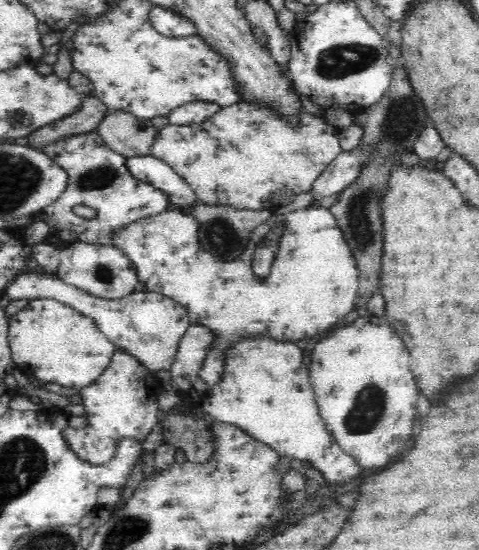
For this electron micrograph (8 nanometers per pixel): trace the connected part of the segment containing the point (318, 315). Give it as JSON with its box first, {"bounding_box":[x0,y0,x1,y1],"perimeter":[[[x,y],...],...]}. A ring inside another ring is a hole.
{"bounding_box":[114,206,359,386],"perimeter":[[[312,206],[305,209],[299,209],[295,211],[289,211],[287,214],[279,214],[273,212],[272,216],[263,221],[259,227],[253,229],[251,234],[251,239],[249,240],[248,246],[245,248],[245,251],[242,255],[237,258],[237,261],[233,260],[219,260],[213,257],[211,254],[207,253],[200,245],[197,237],[197,220],[193,216],[180,212],[178,210],[174,211],[164,211],[159,213],[159,215],[152,215],[148,218],[139,220],[138,222],[129,224],[115,239],[114,245],[117,246],[121,251],[124,251],[127,254],[127,257],[131,259],[134,263],[135,269],[138,273],[138,278],[141,283],[145,283],[145,290],[152,292],[159,292],[160,294],[166,295],[169,298],[173,298],[177,303],[180,303],[181,306],[185,308],[187,314],[190,317],[192,325],[201,325],[207,327],[207,330],[211,331],[214,335],[214,345],[212,346],[212,351],[209,351],[207,357],[205,358],[203,367],[200,369],[201,378],[205,381],[205,384],[209,386],[215,386],[217,383],[221,382],[223,378],[224,367],[226,354],[233,349],[233,345],[238,343],[238,341],[243,341],[243,339],[275,339],[279,342],[293,342],[295,343],[297,339],[303,339],[303,337],[313,337],[315,333],[321,333],[321,331],[327,331],[331,329],[333,325],[337,323],[342,323],[347,314],[353,311],[353,307],[356,306],[355,299],[357,299],[357,291],[359,291],[359,270],[357,270],[357,264],[355,264],[355,258],[353,258],[353,252],[351,248],[347,246],[345,242],[345,236],[343,236],[343,230],[339,228],[339,224],[335,219],[335,216],[325,208]],[[282,221],[286,225],[285,233],[280,239],[279,247],[277,250],[277,259],[275,259],[275,265],[271,269],[271,273],[267,277],[257,277],[255,275],[254,269],[252,268],[253,261],[253,251],[255,251],[255,245],[257,241],[263,239],[263,235],[275,225],[275,223]]]}

